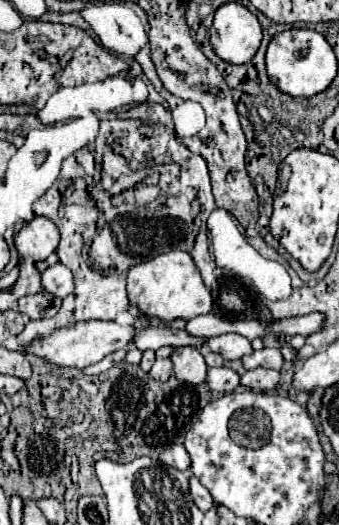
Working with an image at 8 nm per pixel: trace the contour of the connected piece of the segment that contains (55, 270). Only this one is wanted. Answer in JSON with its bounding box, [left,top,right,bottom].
[43,263,73,299]

